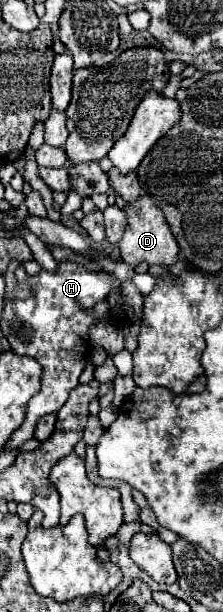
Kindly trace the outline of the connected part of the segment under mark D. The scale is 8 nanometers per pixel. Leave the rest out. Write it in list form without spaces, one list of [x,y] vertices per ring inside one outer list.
[[[141,196],[133,204],[123,208],[127,216],[127,228],[123,238],[119,240],[119,256],[123,262],[137,266],[141,262],[145,264],[161,264],[161,266],[173,266],[179,260],[179,246],[173,238],[169,224],[163,216],[163,212],[153,204],[149,196]]]

